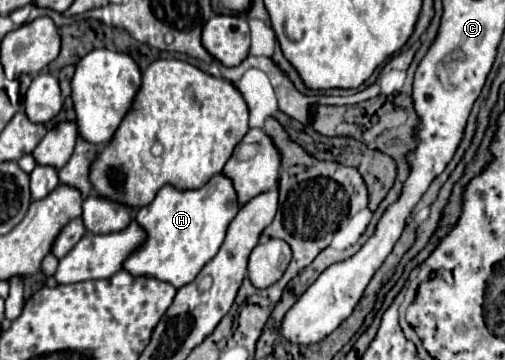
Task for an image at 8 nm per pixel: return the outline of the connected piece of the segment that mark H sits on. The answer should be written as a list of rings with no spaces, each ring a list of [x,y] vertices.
[[[222,174],[210,178],[200,190],[180,192],[174,186],[160,188],[156,198],[134,214],[134,220],[146,232],[146,240],[124,260],[122,268],[132,276],[156,278],[174,288],[190,284],[220,250],[236,210],[236,192],[232,182]]]

